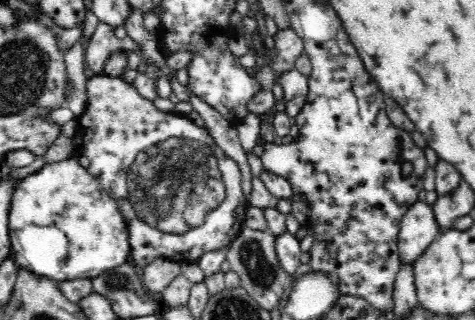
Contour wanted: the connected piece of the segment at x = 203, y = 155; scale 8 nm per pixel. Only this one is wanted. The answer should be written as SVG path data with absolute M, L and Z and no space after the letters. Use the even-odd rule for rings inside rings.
M102 74L88 78L86 81L86 94L88 94L86 110L76 118L78 125L73 138L74 158L78 160L78 163L89 174L92 174L98 180L102 188L110 193L110 196L114 196L114 198L116 198L116 194L124 194L126 196L126 192L129 192L130 204L132 204L132 208L134 208L137 214L137 217L126 220L127 230L129 231L129 243L131 244L130 261L142 272L143 267L150 264L150 262L154 262L156 259L166 258L178 263L195 262L202 254L206 254L206 252L226 249L230 242L244 228L244 213L249 207L249 200L242 192L240 167L236 165L236 161L226 156L226 153L221 150L214 138L209 134L207 128L200 128L198 124L195 124L187 116L181 116L176 112L162 112L162 110L154 105L154 102L140 96L133 83L130 85L130 83L122 81L120 76L110 77Z

